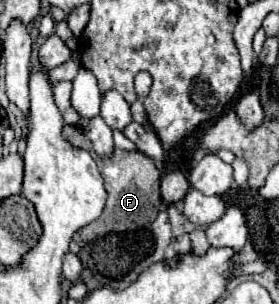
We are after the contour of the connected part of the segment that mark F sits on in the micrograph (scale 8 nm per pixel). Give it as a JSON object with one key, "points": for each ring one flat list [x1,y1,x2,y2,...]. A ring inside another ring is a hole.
{"points":[[66,126,62,130,62,134,66,134,68,142,72,142,74,146,84,148,92,154,92,158,96,160,96,164,102,172,106,192,108,192,108,200,106,200,102,216,80,230,80,238,84,242,90,242,90,240,110,234,110,232,126,232,126,230,142,228,142,226,146,226,146,222,150,222,150,218,154,218,154,214,158,214,158,206,162,204,160,170,156,168,152,158,148,158,140,150,120,150,120,148,114,148,114,152,108,156,98,156,92,148,92,142,86,138,86,134,80,128]]}

